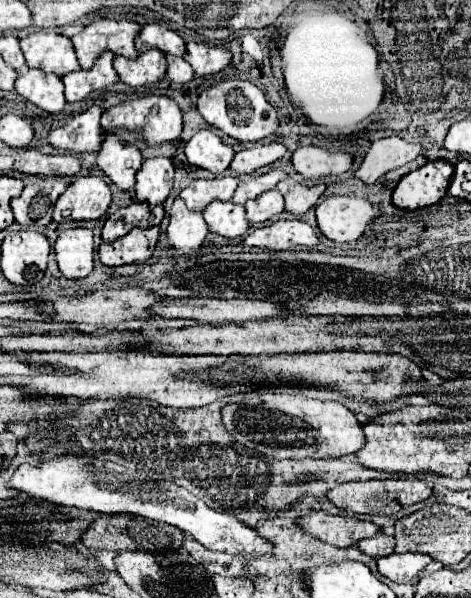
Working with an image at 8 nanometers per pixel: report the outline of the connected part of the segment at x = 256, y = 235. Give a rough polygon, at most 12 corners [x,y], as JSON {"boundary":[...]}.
{"boundary":[[278,219],[254,229],[244,245],[284,251],[314,249],[318,235],[302,219]]}

